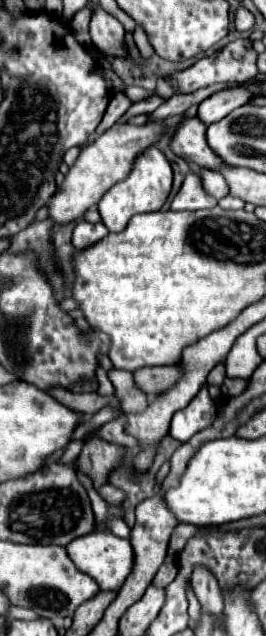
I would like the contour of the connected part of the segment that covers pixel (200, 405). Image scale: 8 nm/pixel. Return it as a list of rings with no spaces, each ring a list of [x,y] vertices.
[[[204,383],[202,389],[198,391],[198,395],[192,399],[192,403],[188,403],[186,409],[180,409],[180,411],[174,413],[174,417],[170,421],[170,435],[176,441],[184,443],[194,433],[212,425],[216,415],[218,415],[218,411],[216,411],[214,401],[208,393],[208,385]]]

